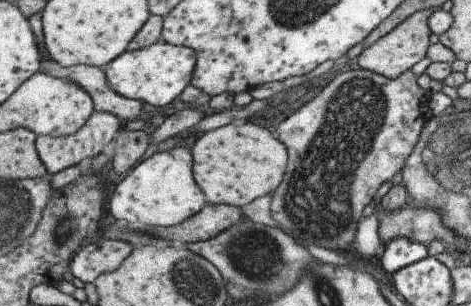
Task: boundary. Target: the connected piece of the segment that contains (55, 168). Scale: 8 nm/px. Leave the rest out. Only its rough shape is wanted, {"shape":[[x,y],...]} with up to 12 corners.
{"shape":[[94,110],[67,136],[36,135],[48,175],[95,158],[122,129],[119,118]]}

